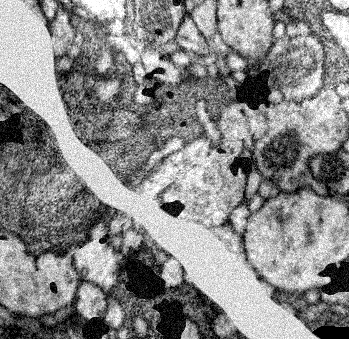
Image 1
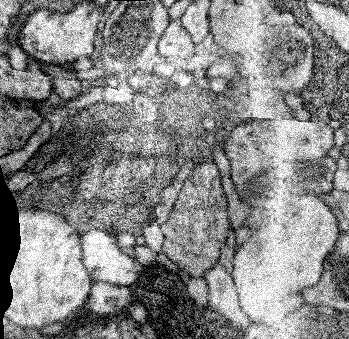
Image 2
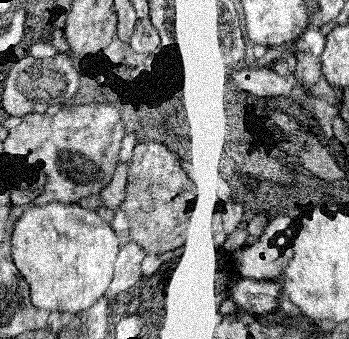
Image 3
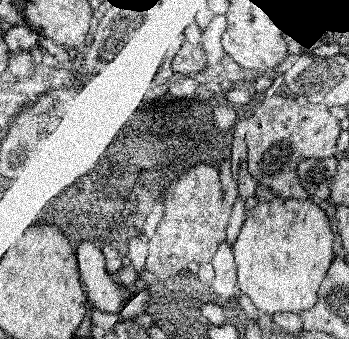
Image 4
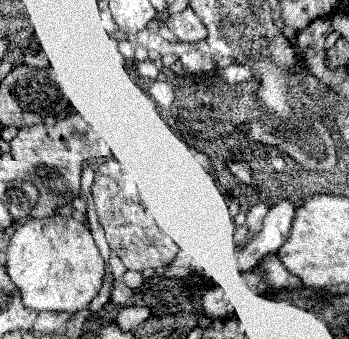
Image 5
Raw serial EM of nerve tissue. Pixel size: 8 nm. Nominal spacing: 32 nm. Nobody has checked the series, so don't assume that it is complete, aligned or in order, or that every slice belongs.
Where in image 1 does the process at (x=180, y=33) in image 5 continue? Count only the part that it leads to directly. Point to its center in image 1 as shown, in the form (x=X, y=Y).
(x=189, y=38)

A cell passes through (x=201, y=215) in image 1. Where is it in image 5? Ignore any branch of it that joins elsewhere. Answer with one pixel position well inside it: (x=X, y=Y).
(x=124, y=206)

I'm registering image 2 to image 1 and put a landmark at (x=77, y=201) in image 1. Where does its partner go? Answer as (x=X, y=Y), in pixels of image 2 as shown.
(x=129, y=197)

